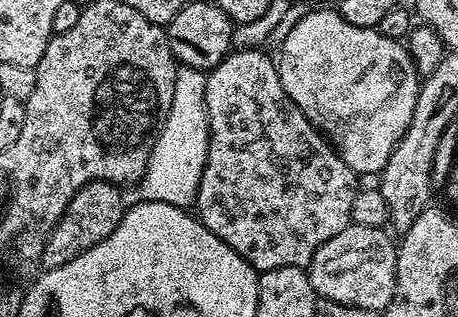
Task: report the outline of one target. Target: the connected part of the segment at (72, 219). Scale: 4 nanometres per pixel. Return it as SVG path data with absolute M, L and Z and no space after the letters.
M91 181L83 185L70 199L60 222L48 234L40 252L39 268L62 267L62 263L70 263L70 259L94 247L94 243L102 243L102 239L106 239L106 235L110 235L124 218L126 200L120 193L123 192L111 181Z

